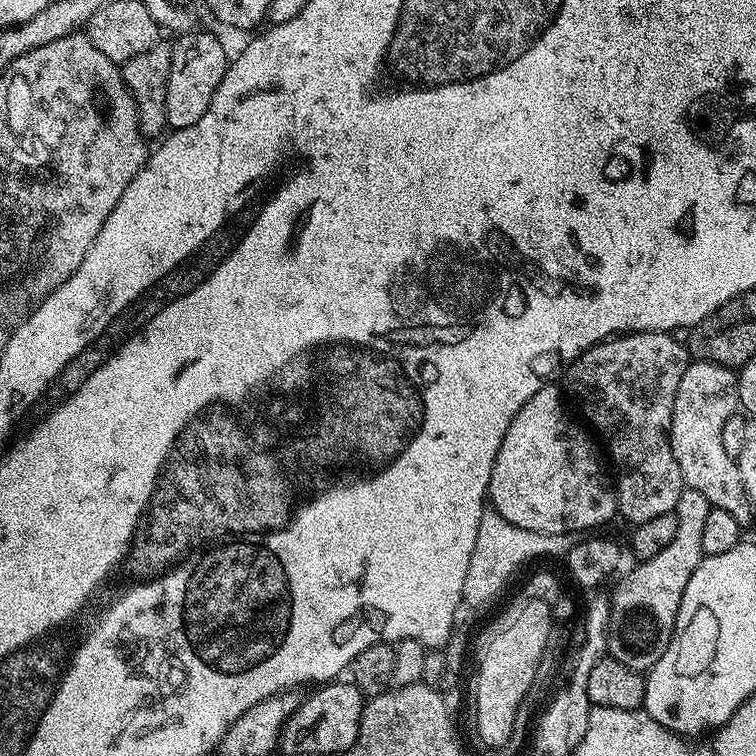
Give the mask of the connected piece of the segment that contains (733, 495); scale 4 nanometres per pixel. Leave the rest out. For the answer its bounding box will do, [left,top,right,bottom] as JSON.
[670,359,754,526]

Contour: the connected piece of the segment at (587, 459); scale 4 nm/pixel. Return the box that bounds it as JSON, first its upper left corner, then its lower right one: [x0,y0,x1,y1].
[488,383,617,536]

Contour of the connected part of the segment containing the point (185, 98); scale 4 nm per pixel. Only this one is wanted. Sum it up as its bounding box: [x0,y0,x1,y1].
[166,30,230,130]

